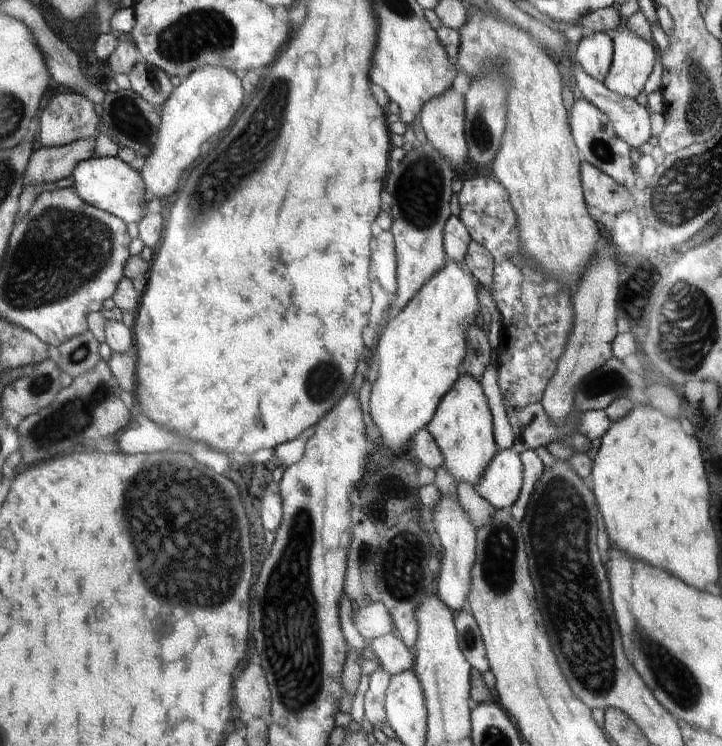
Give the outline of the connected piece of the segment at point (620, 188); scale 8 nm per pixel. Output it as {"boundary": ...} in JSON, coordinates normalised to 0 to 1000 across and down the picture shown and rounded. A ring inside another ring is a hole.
{"boundary":[[[810,214],[806,217],[805,247],[817,279],[828,279],[845,290],[881,284],[882,269],[871,253]]]}

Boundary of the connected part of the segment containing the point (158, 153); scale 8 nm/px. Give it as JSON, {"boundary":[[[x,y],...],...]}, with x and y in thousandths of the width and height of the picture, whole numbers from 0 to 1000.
{"boundary":[[[283,86],[237,121],[226,146],[220,146],[224,164],[219,174],[219,190],[208,212],[201,214],[197,229],[208,252],[211,272],[244,255],[249,233],[277,209],[277,193],[283,193],[291,182],[310,177],[325,164],[324,155],[331,153],[332,142],[338,142],[335,117],[334,98],[313,88]]]}

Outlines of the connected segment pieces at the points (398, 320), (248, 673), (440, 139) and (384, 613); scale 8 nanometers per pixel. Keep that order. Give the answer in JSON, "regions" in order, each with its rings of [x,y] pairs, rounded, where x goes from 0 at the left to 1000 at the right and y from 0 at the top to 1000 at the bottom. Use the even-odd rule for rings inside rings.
{"regions":[[[[623,350],[618,359],[590,378],[550,424],[533,429],[521,466],[524,505],[515,515],[511,542],[519,582],[543,606],[560,601],[565,587],[576,584],[598,566],[611,536],[637,507],[636,496],[645,477],[645,442],[658,433],[662,416],[668,416],[662,408],[662,378],[644,358]]],[[[352,890],[343,893],[330,906],[330,949],[373,971],[377,968],[375,944],[375,928],[363,895]]],[[[623,117],[615,127],[590,138],[583,149],[583,168],[593,190],[630,224],[643,223],[650,212],[644,143],[644,130]]],[[[515,806],[510,812],[497,811],[488,823],[496,850],[493,861],[512,861],[525,853],[546,847],[544,826],[526,806]]]]}

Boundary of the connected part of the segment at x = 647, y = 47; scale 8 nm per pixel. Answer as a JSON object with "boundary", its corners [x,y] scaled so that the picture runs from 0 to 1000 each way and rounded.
{"boundary":[[[867,35],[856,38],[846,47],[850,66],[849,88],[835,111],[845,123],[881,134],[909,83],[906,64],[900,55],[885,50]]]}

